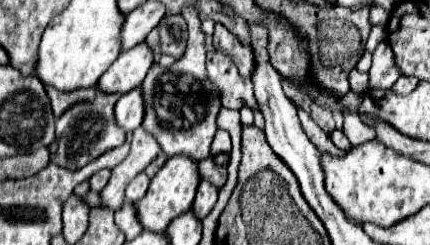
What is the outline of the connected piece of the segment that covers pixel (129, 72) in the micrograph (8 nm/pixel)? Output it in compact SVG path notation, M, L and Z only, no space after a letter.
M146 43L136 45L130 51L124 51L118 55L118 59L110 65L110 69L100 77L98 91L112 95L124 95L126 91L132 91L142 85L148 69L152 65L152 51Z

